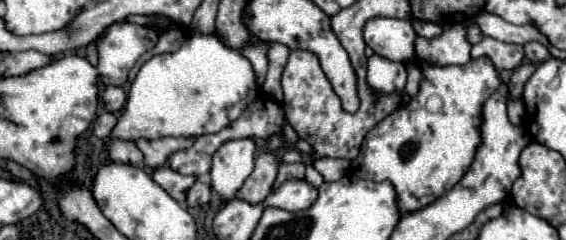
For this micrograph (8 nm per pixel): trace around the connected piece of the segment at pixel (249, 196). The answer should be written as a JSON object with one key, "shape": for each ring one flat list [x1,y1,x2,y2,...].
{"shape":[[272,153,258,155,254,171,248,175,248,179,244,181,244,185,236,197,244,199,248,203,260,203,270,193,276,173,278,173,278,159]]}

